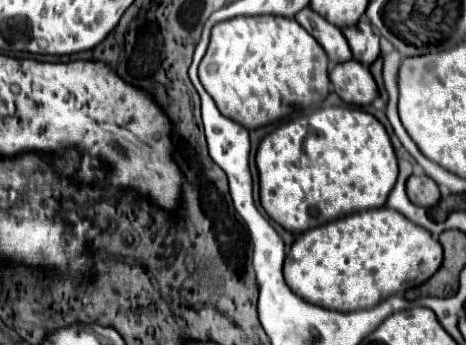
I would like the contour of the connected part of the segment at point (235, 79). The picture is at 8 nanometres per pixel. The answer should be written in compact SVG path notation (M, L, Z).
M232 18L212 28L208 52L200 62L200 82L224 116L254 130L288 116L294 106L320 104L328 96L328 58L294 18Z

